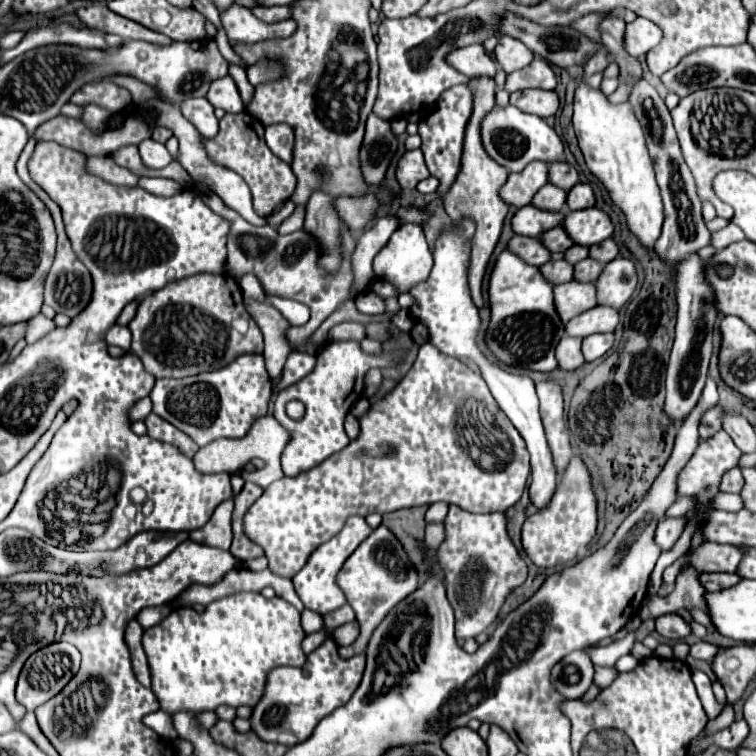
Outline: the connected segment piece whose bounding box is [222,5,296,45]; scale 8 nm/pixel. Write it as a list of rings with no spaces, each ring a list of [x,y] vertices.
[[[232,5],[222,13],[222,25],[228,33],[230,45],[236,43],[258,43],[272,37],[290,37],[296,29],[294,21],[280,21],[280,23],[260,23],[254,19],[252,11],[240,5]]]

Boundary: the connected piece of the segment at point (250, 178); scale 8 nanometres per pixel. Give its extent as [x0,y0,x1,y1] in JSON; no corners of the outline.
[202,111,296,217]

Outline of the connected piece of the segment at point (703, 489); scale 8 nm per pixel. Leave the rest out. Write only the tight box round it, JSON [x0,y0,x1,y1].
[678,431,742,505]

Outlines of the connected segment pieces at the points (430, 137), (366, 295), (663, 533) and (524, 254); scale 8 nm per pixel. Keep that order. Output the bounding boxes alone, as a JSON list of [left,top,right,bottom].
[[418,85,472,197],[356,291,386,315],[656,517,686,551],[508,235,550,267]]

